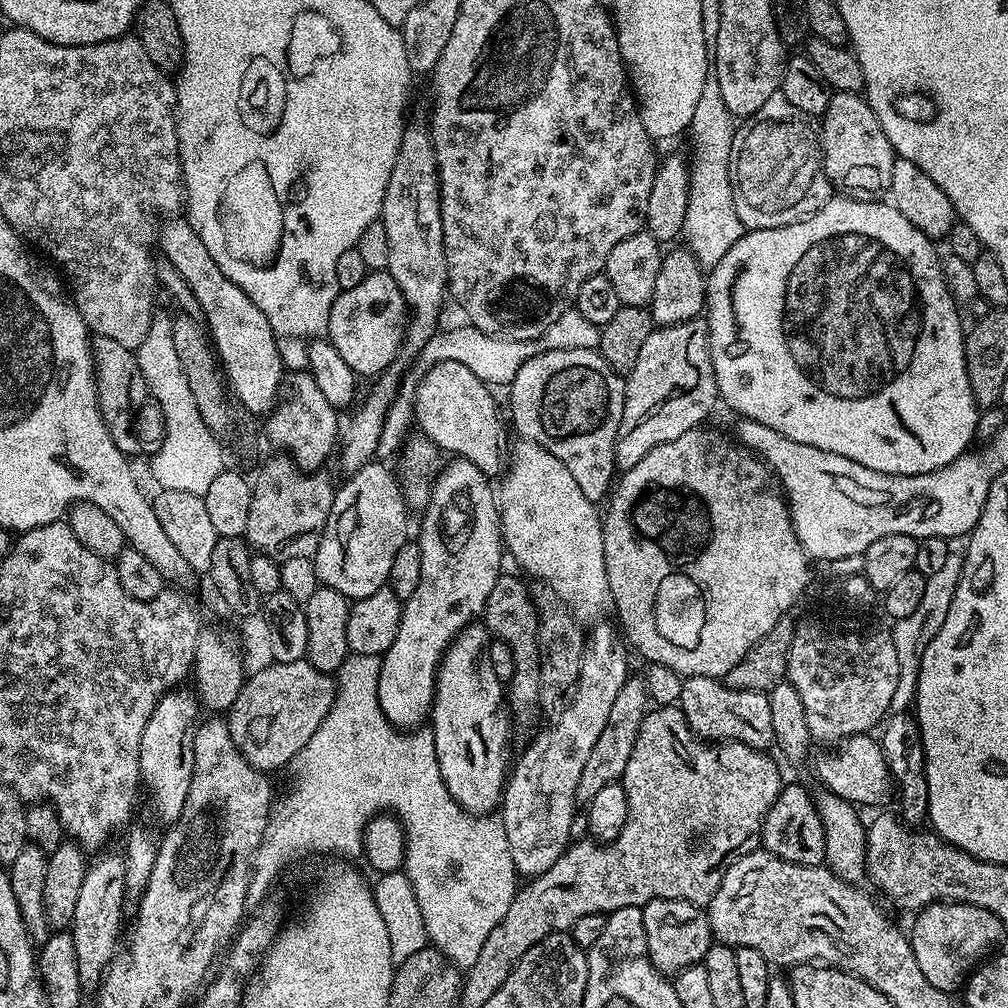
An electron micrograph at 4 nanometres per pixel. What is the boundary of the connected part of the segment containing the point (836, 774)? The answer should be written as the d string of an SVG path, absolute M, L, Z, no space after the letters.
M875 735L851 736L835 750L824 750L816 760L816 776L823 787L842 798L848 804L880 804L894 792L892 775L886 766L886 758Z

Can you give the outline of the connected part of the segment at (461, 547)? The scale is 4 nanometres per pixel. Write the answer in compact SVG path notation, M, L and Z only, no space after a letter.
M452 458L445 463L440 470L440 476L436 480L436 485L432 487L432 496L428 500L428 507L423 509L420 520L420 553L422 554L422 578L418 578L418 590L410 594L410 598L403 601L400 609L400 625L398 626L398 638L394 638L394 646L386 650L380 661L380 677L378 678L378 702L382 706L382 714L395 728L401 730L415 730L429 719L432 700L436 696L436 672L440 669L440 659L444 657L444 651L450 646L453 638L465 628L467 624L473 623L483 613L486 606L486 598L490 598L490 590L494 590L494 582L502 575L500 563L506 560L506 549L504 547L504 537L500 534L500 510L498 507L498 496L494 491L494 484L489 477L485 476L474 462Z

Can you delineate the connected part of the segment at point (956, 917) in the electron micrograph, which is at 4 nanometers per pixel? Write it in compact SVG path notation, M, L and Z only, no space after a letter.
M929 904L927 908L919 909L915 916L910 939L914 958L918 958L918 970L926 974L930 986L949 994L965 983L973 968L997 951L996 943L1006 936L999 918L985 908L969 904Z

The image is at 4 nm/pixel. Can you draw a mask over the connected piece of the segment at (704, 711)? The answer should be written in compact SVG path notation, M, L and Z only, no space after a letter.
M689 676L681 686L678 706L684 711L686 722L692 731L701 738L727 738L739 740L741 744L761 750L771 749L774 744L774 726L770 722L770 702L767 692L751 692L750 690L734 690L724 684L723 679L715 676Z

